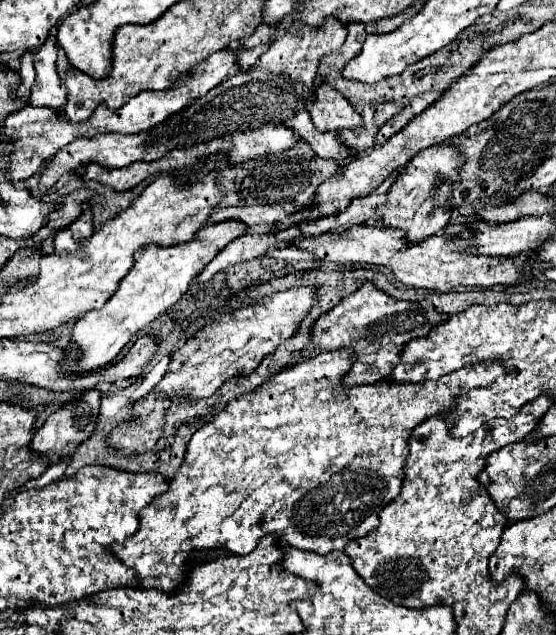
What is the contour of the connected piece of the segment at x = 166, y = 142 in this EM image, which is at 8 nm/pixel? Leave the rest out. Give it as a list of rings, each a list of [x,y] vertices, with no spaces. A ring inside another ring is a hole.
[[[325,19],[321,29],[311,29],[297,23],[291,31],[279,37],[263,55],[251,65],[245,73],[237,73],[217,87],[213,87],[207,95],[195,99],[183,111],[171,115],[165,123],[141,131],[135,135],[95,135],[91,139],[77,139],[65,145],[53,159],[47,159],[41,167],[39,191],[45,193],[61,175],[75,171],[79,165],[97,163],[101,167],[117,169],[131,165],[135,161],[157,161],[165,157],[173,149],[189,149],[197,143],[207,143],[221,135],[233,135],[237,131],[251,131],[263,125],[283,125],[287,119],[293,119],[295,107],[299,101],[309,101],[313,97],[313,79],[319,69],[321,55],[327,55],[333,49],[339,49],[347,37],[347,29],[337,19]]]

